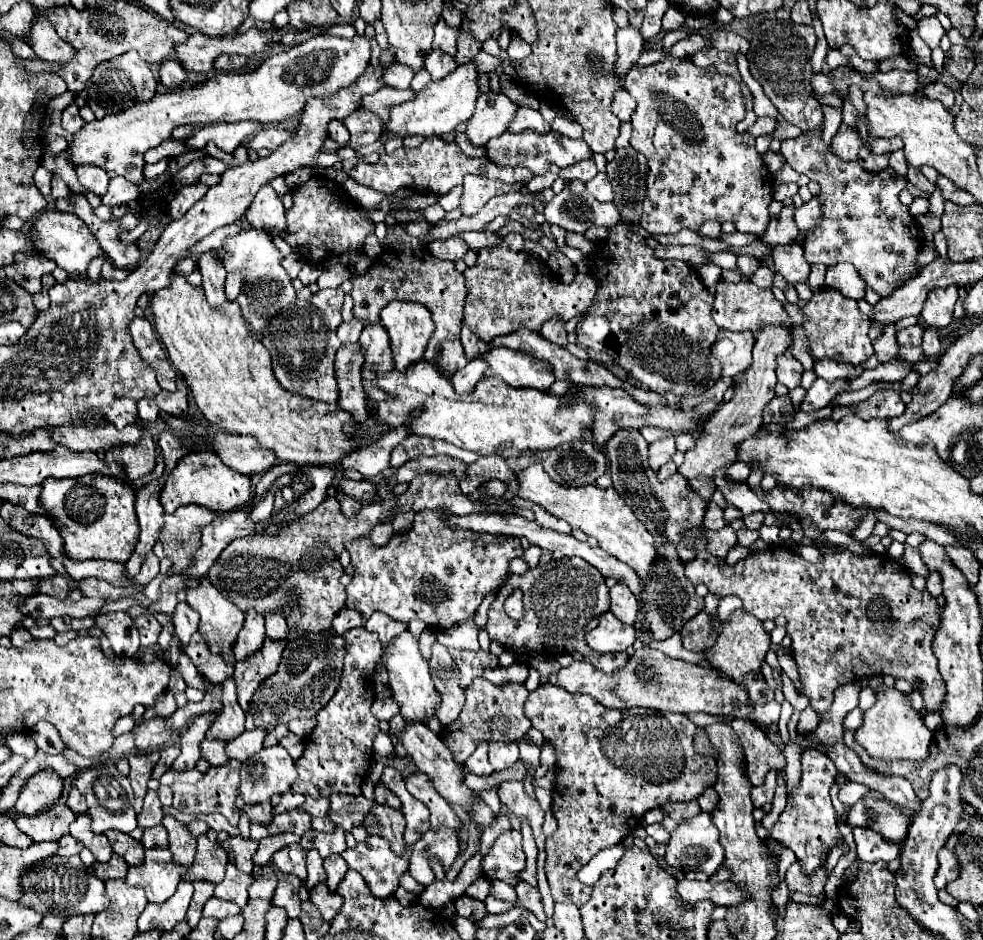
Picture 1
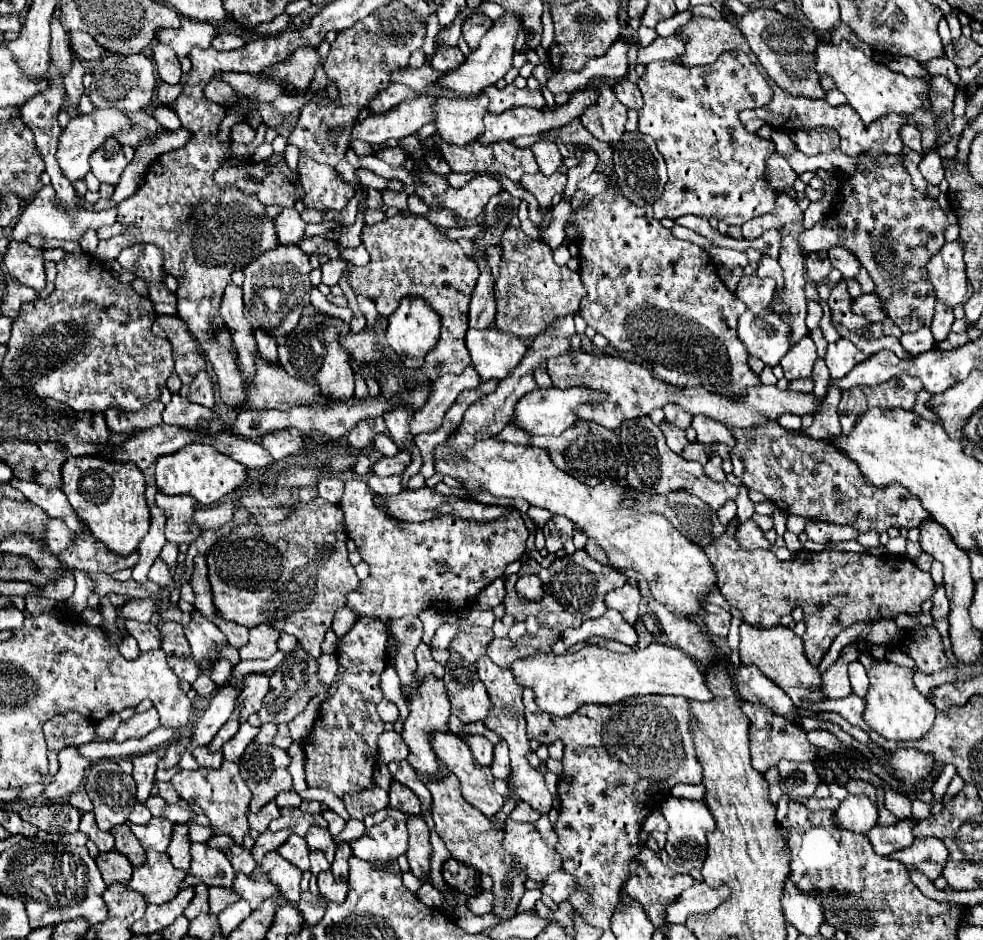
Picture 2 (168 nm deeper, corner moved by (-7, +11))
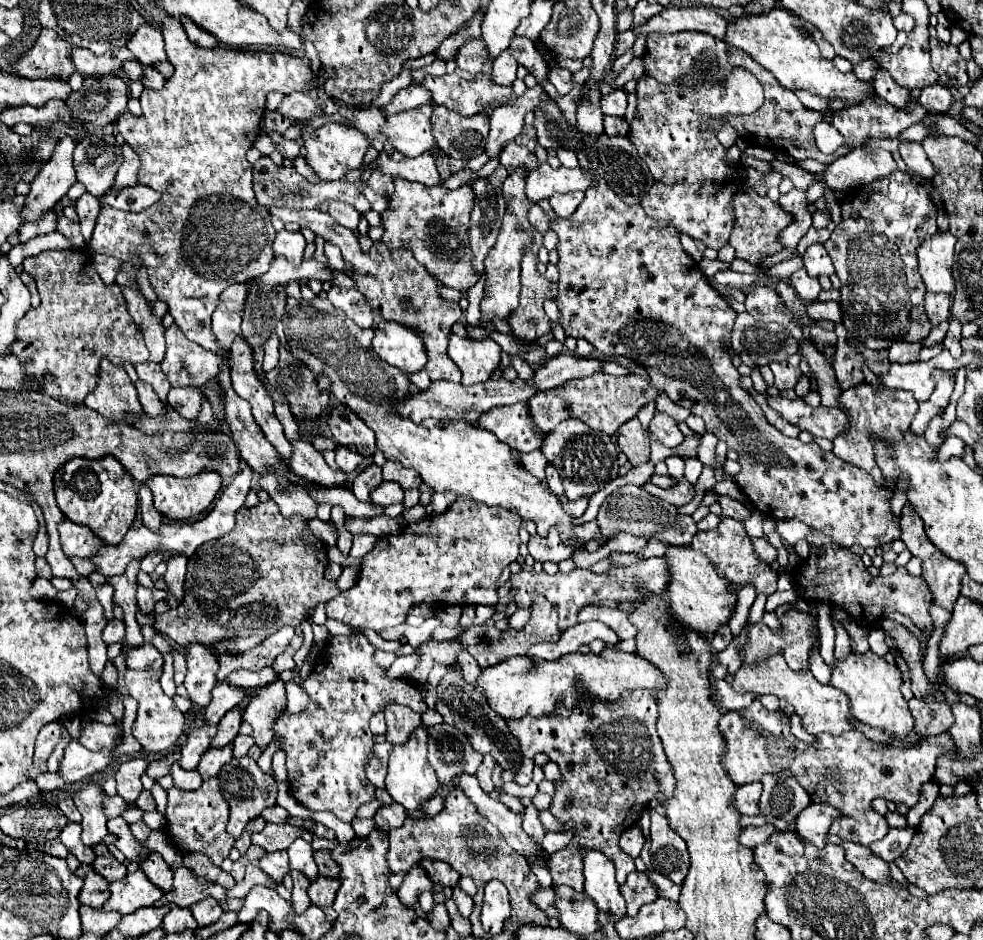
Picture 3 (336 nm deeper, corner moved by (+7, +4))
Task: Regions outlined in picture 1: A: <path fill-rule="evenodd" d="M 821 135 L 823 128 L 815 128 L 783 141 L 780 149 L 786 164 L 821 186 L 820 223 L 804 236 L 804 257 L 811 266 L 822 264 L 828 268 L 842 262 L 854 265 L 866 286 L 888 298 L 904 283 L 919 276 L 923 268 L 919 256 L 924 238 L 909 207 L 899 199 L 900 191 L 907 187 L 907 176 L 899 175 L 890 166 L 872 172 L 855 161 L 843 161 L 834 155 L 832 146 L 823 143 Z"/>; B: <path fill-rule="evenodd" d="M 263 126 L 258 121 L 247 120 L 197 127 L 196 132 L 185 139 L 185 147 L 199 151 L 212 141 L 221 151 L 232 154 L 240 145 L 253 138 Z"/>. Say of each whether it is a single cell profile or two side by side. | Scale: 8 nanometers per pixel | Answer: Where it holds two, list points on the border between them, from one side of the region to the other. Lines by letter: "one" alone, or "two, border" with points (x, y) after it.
A: one
B: one

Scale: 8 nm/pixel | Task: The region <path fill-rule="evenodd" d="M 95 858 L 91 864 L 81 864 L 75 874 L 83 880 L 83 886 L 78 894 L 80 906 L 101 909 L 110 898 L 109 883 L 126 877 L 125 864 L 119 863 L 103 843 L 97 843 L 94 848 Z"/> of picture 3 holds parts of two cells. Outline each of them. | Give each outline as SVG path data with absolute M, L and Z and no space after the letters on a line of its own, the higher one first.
M103 842L97 843L93 850L95 858L91 863L91 867L102 875L108 881L108 884L126 877L127 868L125 864L119 863Z
M81 864L76 868L75 874L83 880L83 886L78 894L80 906L101 909L110 898L109 884L91 864Z

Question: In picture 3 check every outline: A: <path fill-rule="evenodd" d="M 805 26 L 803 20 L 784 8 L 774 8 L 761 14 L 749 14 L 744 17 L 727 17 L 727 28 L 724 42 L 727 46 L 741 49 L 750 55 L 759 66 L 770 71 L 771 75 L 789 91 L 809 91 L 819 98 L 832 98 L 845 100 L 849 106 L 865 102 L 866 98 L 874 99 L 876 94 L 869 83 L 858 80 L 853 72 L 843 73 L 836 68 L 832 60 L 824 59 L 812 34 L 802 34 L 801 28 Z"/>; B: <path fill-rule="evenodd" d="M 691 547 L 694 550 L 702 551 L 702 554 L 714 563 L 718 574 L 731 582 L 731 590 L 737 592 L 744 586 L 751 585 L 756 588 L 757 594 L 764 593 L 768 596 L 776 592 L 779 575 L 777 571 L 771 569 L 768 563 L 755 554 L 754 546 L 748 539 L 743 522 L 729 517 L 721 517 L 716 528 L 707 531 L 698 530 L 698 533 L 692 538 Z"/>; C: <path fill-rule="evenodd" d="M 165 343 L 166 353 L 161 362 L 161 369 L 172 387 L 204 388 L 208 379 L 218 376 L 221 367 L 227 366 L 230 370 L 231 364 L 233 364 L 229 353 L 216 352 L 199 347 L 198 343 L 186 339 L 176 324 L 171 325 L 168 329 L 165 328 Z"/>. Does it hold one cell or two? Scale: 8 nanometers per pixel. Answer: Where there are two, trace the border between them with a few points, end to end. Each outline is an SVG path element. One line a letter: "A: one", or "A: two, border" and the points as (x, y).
A: one
B: one
C: one

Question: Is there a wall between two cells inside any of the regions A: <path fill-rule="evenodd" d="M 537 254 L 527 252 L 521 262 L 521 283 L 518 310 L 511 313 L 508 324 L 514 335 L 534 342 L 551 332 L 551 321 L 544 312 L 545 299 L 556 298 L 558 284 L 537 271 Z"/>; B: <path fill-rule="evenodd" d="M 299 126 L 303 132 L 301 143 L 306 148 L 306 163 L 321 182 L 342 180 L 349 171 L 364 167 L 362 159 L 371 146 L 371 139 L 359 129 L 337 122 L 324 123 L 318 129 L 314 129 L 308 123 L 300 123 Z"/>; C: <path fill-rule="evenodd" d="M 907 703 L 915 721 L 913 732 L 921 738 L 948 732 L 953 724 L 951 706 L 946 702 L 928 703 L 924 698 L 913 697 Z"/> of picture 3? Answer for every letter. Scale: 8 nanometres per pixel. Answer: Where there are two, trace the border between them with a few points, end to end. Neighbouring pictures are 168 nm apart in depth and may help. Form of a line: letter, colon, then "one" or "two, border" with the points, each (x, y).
A: one
B: one
C: one

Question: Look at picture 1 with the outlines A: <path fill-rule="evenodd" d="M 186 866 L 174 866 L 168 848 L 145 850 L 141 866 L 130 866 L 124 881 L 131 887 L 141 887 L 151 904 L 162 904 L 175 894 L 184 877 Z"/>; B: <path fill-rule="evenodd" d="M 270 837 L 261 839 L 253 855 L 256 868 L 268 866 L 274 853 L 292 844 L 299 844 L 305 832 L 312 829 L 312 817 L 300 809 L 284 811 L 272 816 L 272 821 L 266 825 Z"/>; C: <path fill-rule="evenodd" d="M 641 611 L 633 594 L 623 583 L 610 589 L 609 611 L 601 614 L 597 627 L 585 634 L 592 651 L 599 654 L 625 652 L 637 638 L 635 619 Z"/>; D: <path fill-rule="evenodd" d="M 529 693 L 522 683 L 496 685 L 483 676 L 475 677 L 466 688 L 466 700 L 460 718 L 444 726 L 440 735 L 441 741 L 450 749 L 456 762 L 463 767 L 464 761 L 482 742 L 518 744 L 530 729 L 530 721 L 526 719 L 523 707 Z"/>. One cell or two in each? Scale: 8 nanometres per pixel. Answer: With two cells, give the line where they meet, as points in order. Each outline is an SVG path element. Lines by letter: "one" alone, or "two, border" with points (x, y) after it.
A: one
B: two, border (271, 836), (287, 831), (300, 837)
C: two, border (608, 611), (622, 623), (634, 625)
D: one

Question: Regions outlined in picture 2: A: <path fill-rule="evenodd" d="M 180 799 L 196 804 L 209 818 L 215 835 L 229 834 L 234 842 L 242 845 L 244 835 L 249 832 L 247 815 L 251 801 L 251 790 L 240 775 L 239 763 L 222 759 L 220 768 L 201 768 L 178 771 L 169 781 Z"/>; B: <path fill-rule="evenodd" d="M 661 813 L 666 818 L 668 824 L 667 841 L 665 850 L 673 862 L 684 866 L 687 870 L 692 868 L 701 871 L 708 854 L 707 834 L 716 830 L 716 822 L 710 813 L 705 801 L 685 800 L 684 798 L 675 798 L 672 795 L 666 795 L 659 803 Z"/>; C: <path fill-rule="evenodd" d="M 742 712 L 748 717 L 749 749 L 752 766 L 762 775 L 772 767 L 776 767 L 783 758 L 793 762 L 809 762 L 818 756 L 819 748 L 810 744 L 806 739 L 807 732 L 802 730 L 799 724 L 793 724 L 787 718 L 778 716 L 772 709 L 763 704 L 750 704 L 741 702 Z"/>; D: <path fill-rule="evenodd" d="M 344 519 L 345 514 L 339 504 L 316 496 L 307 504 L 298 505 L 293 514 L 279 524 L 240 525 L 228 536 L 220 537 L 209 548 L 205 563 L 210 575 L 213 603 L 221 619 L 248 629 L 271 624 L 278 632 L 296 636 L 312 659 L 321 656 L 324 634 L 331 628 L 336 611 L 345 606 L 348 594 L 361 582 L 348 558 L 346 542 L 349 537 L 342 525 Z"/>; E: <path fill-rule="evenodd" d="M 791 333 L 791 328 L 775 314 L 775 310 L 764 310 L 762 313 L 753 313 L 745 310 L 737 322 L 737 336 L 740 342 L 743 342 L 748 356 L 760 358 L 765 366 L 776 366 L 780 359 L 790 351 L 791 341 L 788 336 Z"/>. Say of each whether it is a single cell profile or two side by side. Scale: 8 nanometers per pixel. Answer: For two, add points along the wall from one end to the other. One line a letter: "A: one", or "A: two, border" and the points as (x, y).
A: one
B: one
C: one
D: one
E: one

